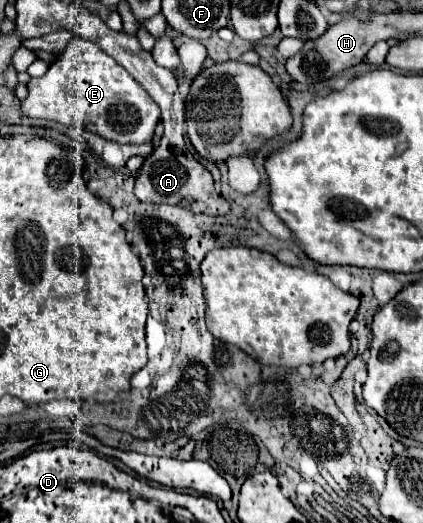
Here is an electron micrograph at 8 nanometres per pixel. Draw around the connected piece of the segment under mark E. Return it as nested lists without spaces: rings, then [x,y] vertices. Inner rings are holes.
[[[75,39],[63,57],[43,77],[31,79],[27,87],[29,95],[21,103],[21,111],[27,117],[81,127],[123,145],[149,143],[161,117],[159,105],[155,105],[147,91],[113,57],[107,57],[99,45],[83,39]]]

